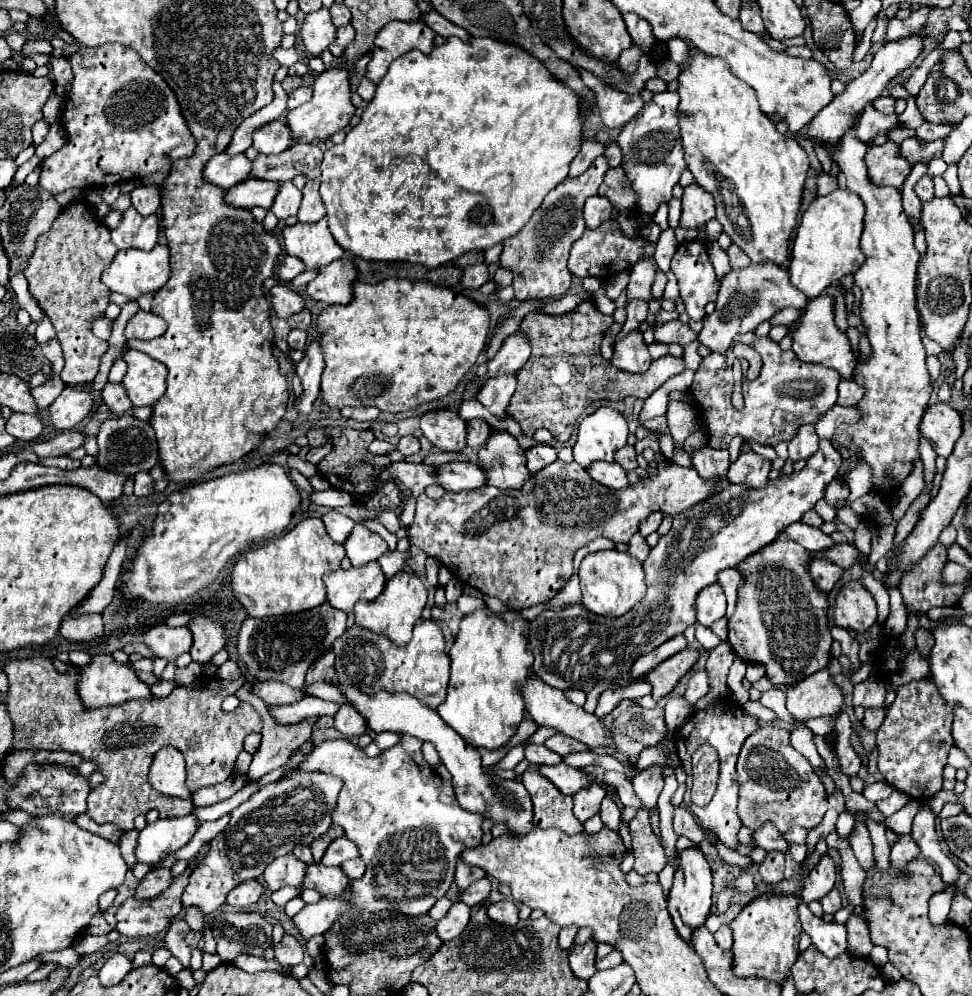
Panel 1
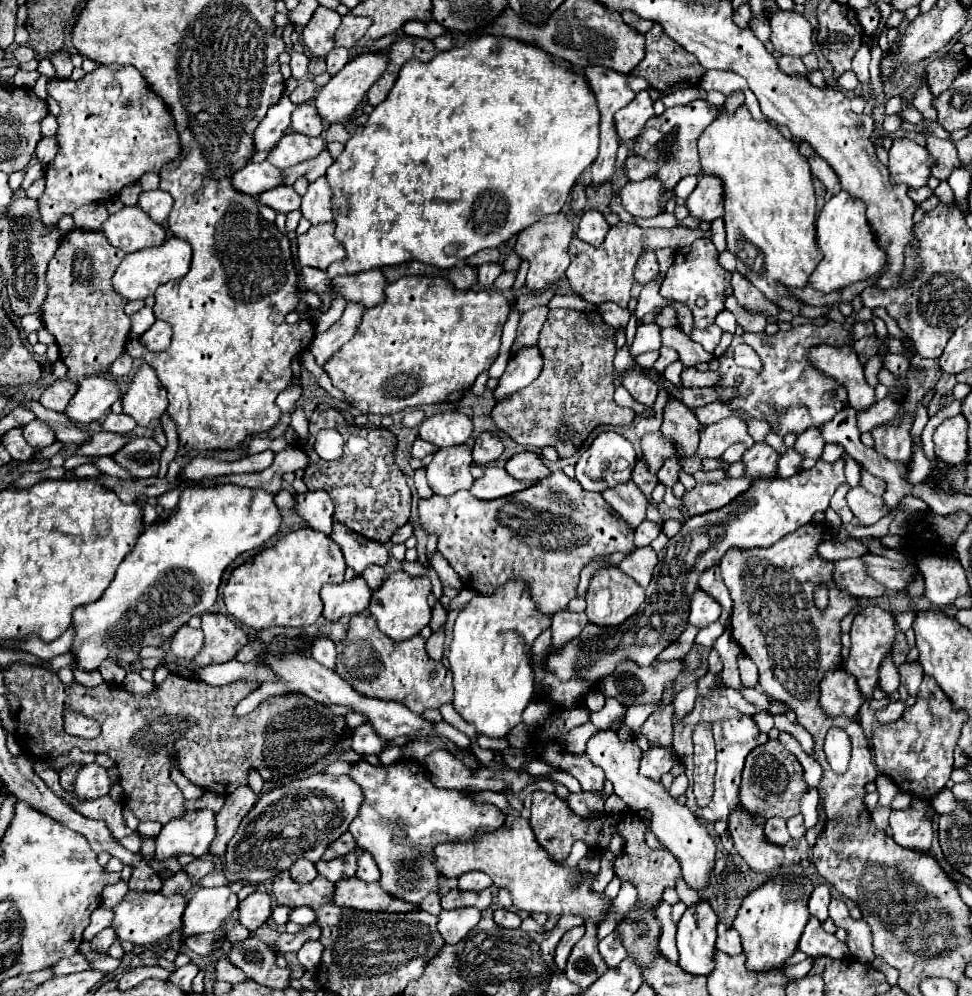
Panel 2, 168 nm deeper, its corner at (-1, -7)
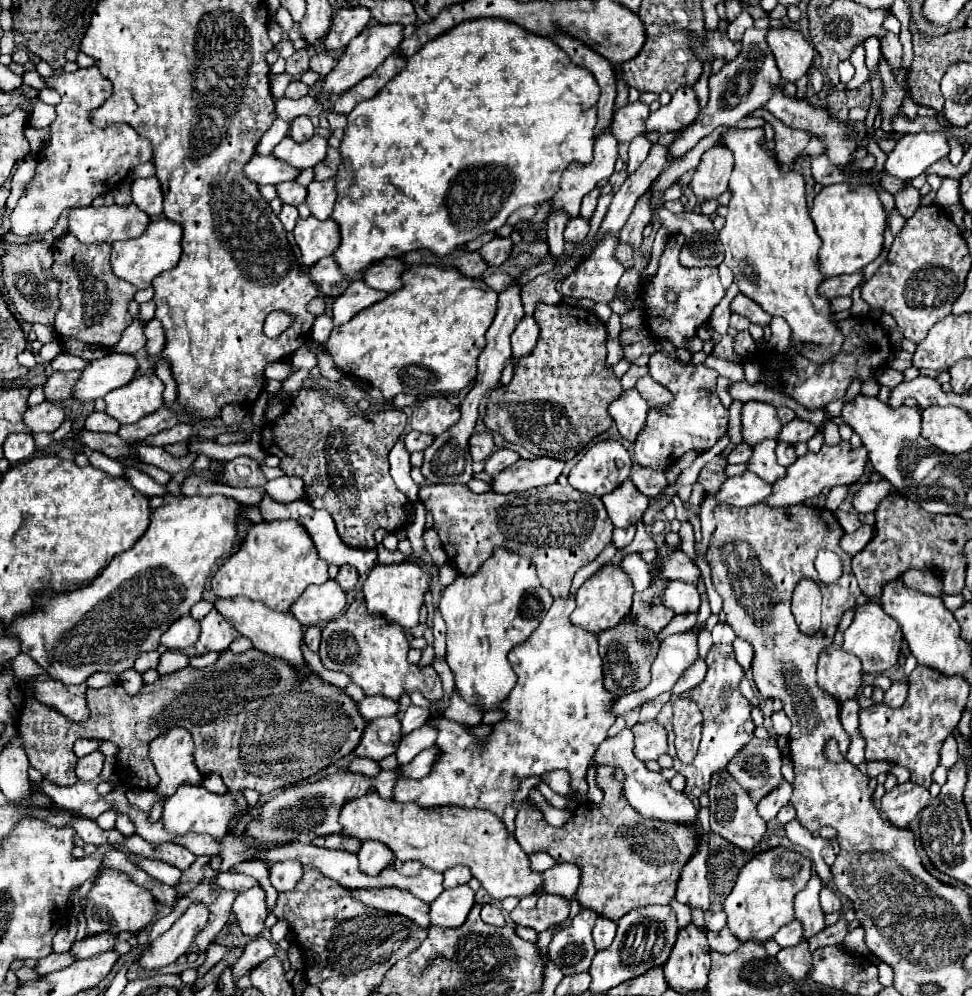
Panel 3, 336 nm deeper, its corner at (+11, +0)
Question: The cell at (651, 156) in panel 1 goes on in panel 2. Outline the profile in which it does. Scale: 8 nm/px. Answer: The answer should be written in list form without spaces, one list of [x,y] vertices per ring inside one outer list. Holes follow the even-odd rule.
[[[693,100],[693,104],[685,104],[685,106],[673,106],[667,108],[661,116],[655,116],[647,122],[641,138],[637,138],[635,142],[635,154],[641,158],[661,158],[661,156],[671,156],[671,160],[667,160],[665,166],[661,166],[661,170],[657,172],[657,178],[661,178],[661,182],[665,182],[667,190],[673,190],[675,184],[689,176],[701,176],[701,164],[699,164],[699,152],[697,152],[697,138],[701,136],[701,132],[717,118],[719,108],[713,106],[707,100]]]

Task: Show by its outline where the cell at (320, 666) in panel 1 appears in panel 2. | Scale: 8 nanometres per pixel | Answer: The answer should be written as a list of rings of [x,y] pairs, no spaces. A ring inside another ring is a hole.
[[[329,638],[313,640],[311,656],[325,668],[335,668],[335,642]]]

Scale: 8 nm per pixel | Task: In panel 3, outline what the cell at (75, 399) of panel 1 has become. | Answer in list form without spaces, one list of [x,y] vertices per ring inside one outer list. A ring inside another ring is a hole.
[[[109,353],[101,359],[95,359],[81,371],[81,379],[77,379],[71,399],[77,403],[89,403],[105,397],[109,391],[127,385],[135,371],[137,361],[131,355]]]

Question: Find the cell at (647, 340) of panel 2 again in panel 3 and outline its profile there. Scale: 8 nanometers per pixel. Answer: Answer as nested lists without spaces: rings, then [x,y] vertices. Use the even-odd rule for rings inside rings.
[[[656,352],[649,359],[649,373],[657,383],[665,385],[675,397],[673,403],[661,409],[651,409],[647,423],[643,431],[639,431],[633,447],[633,461],[641,467],[651,467],[651,469],[667,469],[673,461],[677,461],[685,451],[691,449],[711,449],[727,431],[727,421],[729,421],[729,411],[721,405],[717,393],[715,393],[715,383],[717,383],[717,371],[705,369],[703,385],[701,385],[701,369],[699,367],[689,367],[689,365],[679,365],[673,359],[669,359],[664,352]]]

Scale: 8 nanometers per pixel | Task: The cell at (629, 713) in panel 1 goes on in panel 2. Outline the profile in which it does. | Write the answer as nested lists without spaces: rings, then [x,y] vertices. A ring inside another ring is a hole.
[[[673,704],[657,708],[647,722],[643,724],[641,732],[649,742],[659,742],[661,746],[671,746],[671,736],[673,736],[673,724],[671,724],[671,716],[673,716]]]

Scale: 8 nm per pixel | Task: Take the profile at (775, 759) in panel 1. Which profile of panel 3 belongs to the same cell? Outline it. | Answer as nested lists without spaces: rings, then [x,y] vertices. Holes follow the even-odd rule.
[[[753,737],[727,765],[729,775],[749,793],[753,803],[767,797],[783,779],[781,753],[775,739]]]

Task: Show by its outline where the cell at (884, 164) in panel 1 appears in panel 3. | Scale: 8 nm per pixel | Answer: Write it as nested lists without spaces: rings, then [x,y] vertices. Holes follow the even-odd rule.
[[[941,133],[903,135],[901,139],[897,139],[893,151],[887,153],[885,173],[911,181],[913,177],[925,173],[929,165],[933,165],[947,153],[947,137],[943,137]]]

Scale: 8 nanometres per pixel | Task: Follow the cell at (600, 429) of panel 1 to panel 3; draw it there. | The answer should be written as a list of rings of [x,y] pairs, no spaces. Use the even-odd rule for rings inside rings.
[[[619,441],[595,443],[571,469],[569,483],[583,493],[601,497],[619,487],[631,471],[631,453]]]

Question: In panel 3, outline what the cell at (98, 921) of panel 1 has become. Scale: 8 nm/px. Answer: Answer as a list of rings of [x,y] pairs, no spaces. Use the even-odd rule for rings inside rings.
[[[103,933],[103,935],[87,935],[81,941],[73,941],[69,953],[75,959],[89,959],[89,957],[93,957],[97,953],[111,951],[113,945],[115,945],[115,939],[109,933]]]

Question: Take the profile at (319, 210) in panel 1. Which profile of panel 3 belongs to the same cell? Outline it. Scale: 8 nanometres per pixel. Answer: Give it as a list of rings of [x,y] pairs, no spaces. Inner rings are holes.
[[[311,181],[307,187],[307,207],[311,211],[313,217],[325,221],[329,219],[331,211],[333,211],[333,203],[337,199],[337,191],[335,191],[335,181]]]

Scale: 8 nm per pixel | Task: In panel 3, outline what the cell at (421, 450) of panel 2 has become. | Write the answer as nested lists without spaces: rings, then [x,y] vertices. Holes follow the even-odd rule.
[[[411,431],[411,433],[405,435],[405,449],[409,453],[413,453],[413,451],[425,451],[431,443],[433,443],[431,435],[423,435],[423,433],[417,433],[417,431]]]

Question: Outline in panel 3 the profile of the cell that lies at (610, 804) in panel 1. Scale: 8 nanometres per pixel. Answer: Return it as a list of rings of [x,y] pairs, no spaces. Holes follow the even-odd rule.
[[[581,909],[569,927],[561,929],[553,935],[553,941],[549,945],[549,957],[561,967],[565,975],[577,975],[581,971],[587,971],[595,951],[591,929],[595,925],[597,913],[589,909]]]

